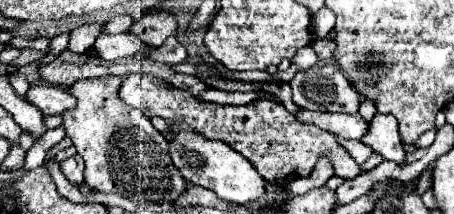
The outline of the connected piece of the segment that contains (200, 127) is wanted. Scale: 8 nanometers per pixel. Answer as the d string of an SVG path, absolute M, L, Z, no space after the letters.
M131 74L123 78L119 86L119 98L129 106L139 108L147 116L161 116L169 124L181 122L209 140L225 142L245 156L269 182L287 184L295 178L307 176L319 158L327 158L333 164L335 174L343 180L353 180L363 172L331 132L325 132L313 124L299 124L297 118L275 100L253 100L243 106L203 102L189 92L149 74Z

